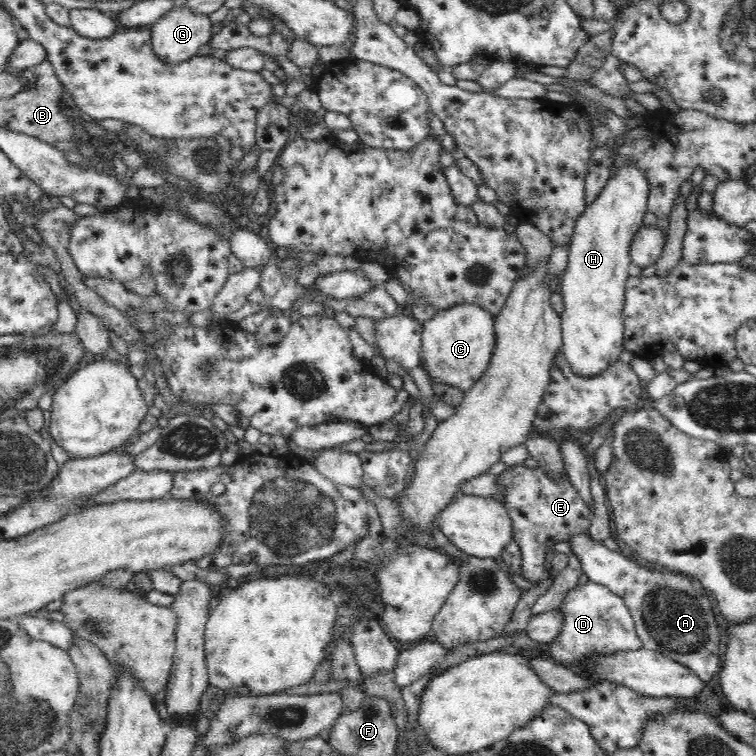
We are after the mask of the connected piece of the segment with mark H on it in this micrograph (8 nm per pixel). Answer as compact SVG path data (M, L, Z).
M624 164L620 168L614 168L611 170L611 176L608 180L607 186L600 192L600 195L596 200L592 201L592 204L587 205L584 212L580 215L580 218L576 221L575 231L573 239L569 244L569 261L567 267L562 274L562 288L561 295L564 299L563 311L559 314L561 318L561 327L563 334L563 345L561 351L564 358L568 361L572 372L575 372L578 376L598 376L602 374L608 368L609 364L616 363L620 354L624 352L624 317L622 316L624 308L624 294L626 292L626 280L628 280L628 266L630 266L630 248L634 236L638 232L640 226L642 226L642 218L647 213L648 196L650 196L650 185L648 185L648 179L644 176L644 173L636 168L633 164Z

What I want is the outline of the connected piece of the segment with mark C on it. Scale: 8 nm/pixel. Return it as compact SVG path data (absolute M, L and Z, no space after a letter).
M456 304L452 308L438 310L430 320L422 322L421 364L428 370L431 382L444 383L450 387L463 390L472 388L476 381L486 372L495 345L494 314L475 304Z

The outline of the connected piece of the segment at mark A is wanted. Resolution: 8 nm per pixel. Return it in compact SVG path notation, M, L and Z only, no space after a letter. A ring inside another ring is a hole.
M587 532L570 537L568 542L589 580L606 586L622 598L633 616L642 648L684 664L706 684L716 672L720 672L720 632L712 611L713 598L698 588L692 578L662 567L660 571L649 570L621 552L594 541Z

